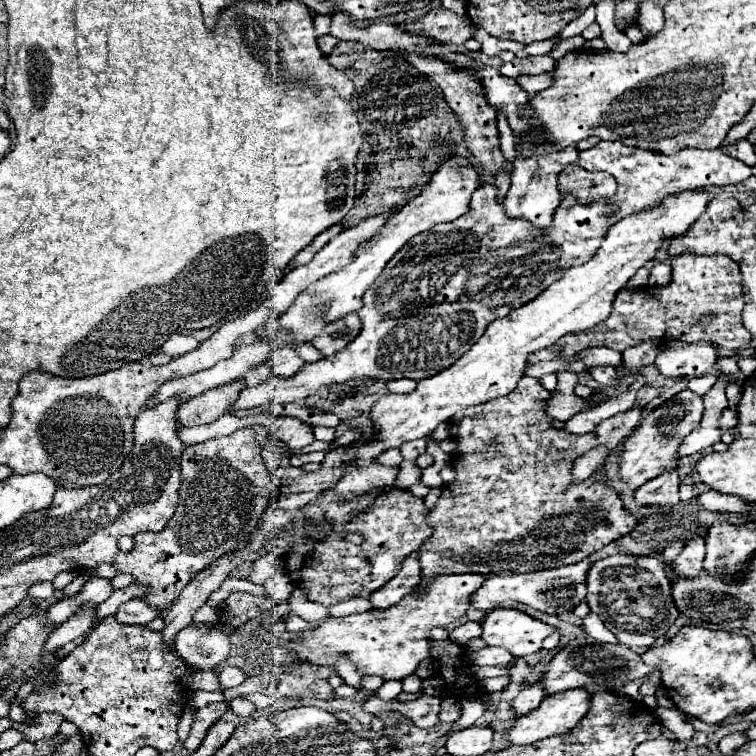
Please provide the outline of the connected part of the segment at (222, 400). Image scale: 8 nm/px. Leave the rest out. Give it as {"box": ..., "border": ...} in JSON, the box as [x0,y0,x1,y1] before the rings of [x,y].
{"box":[177,381,243,427],"border":[[[235,381],[231,385],[223,385],[219,389],[211,389],[187,403],[183,403],[177,409],[177,419],[181,419],[181,425],[193,427],[193,425],[203,425],[211,423],[223,413],[227,413],[229,405],[237,399],[239,391],[243,389],[241,381]]]}

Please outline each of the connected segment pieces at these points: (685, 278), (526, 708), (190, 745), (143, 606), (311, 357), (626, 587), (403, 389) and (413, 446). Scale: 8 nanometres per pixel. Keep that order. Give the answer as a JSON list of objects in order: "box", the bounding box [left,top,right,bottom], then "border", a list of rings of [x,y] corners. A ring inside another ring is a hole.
[{"box":[529,255,751,363],"border":[[[691,255],[691,257],[673,257],[673,281],[663,287],[647,287],[643,291],[621,291],[613,301],[611,315],[597,323],[585,333],[573,333],[561,337],[549,349],[541,349],[529,355],[529,363],[551,361],[551,359],[569,359],[581,349],[603,345],[615,351],[625,351],[639,341],[665,341],[665,339],[683,339],[699,341],[707,339],[715,345],[727,347],[731,351],[745,349],[751,333],[741,323],[743,313],[743,281],[739,265],[727,255]],[[713,315],[713,321],[707,319]],[[703,317],[703,325],[695,319]]]},{"box":[513,683,545,715],"border":[[[537,683],[527,685],[525,689],[521,689],[521,693],[513,701],[515,715],[523,715],[523,713],[533,711],[541,703],[543,697],[545,697],[545,689],[541,689],[541,685],[537,685]]]},{"box":[183,701,229,751],"border":[[[223,701],[223,703],[209,703],[209,705],[197,709],[195,715],[193,715],[193,725],[191,725],[189,737],[187,737],[185,743],[183,743],[185,749],[195,751],[195,749],[201,745],[201,741],[203,741],[207,729],[209,729],[215,721],[219,721],[219,719],[223,717],[223,713],[225,713],[227,707],[229,707],[229,703]]]},{"box":[115,599,159,625],"border":[[[131,599],[123,605],[119,605],[119,609],[115,613],[115,619],[125,625],[147,625],[155,617],[159,617],[157,609],[149,607],[145,601],[139,601],[139,599]]]},{"box":[297,343,323,363],"border":[[[309,343],[309,345],[299,345],[297,347],[297,353],[301,355],[301,359],[305,359],[307,363],[311,363],[311,361],[319,361],[323,355]]]},{"box":[585,555,679,641],"border":[[[613,555],[595,561],[589,567],[585,587],[587,603],[593,613],[601,617],[605,627],[619,639],[627,641],[633,633],[645,633],[651,629],[665,631],[673,625],[679,611],[673,605],[671,579],[667,577],[667,563],[657,557],[633,557],[633,555]]]},{"box":[387,379,417,393],"border":[[[397,379],[397,381],[389,381],[387,385],[389,385],[389,391],[393,391],[393,393],[409,393],[409,391],[415,389],[417,381],[412,379]]]},{"box":[401,439,427,461],"border":[[[417,439],[417,441],[409,441],[405,445],[401,445],[401,455],[407,461],[415,461],[421,453],[425,453],[427,447],[427,439]]]}]

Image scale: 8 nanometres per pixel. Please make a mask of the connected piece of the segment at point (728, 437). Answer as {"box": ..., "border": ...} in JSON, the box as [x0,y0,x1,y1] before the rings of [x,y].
{"box":[719,408,738,445],"border":[[[730,408],[724,409],[719,419],[719,423],[720,423],[719,429],[722,434],[721,440],[725,444],[729,445],[734,439],[733,435],[731,434],[731,429],[735,427],[736,424],[738,423],[736,410]]]}

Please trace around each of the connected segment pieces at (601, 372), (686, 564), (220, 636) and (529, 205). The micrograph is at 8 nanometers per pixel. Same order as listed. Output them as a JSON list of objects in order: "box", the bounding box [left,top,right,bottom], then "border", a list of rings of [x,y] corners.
[{"box":[589,365,621,387],"border":[[[603,365],[603,367],[593,367],[593,369],[589,369],[589,373],[591,373],[591,377],[599,383],[599,385],[607,385],[607,387],[617,387],[619,383],[621,383],[621,375],[619,375],[619,369],[613,369],[613,367],[607,367],[607,365]]]},{"box":[671,527,705,579],"border":[[[697,527],[691,531],[691,541],[683,551],[677,555],[677,559],[671,563],[671,569],[677,577],[693,579],[703,569],[703,557],[705,557],[705,527]]]},{"box":[175,627,231,671],"border":[[[185,627],[177,635],[175,651],[185,665],[195,671],[213,671],[221,665],[231,651],[231,641],[219,627]]]},{"box":[503,145,579,229],"border":[[[571,145],[569,149],[551,149],[539,147],[531,157],[517,157],[513,161],[511,173],[511,187],[503,201],[503,209],[513,219],[525,219],[535,227],[549,229],[553,223],[553,213],[561,203],[561,195],[557,191],[557,175],[567,163],[577,163],[579,151]]]}]

